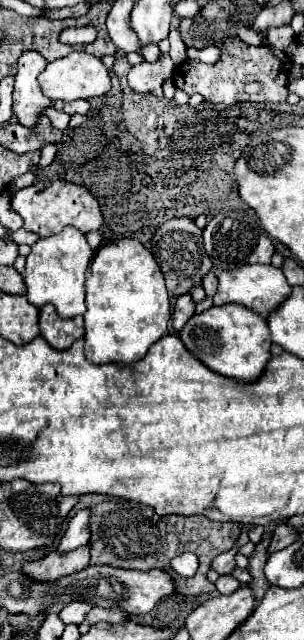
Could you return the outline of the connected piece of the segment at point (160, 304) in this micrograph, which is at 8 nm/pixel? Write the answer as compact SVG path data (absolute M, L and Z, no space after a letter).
M116 238L98 248L86 278L84 340L92 364L138 362L168 332L170 294L152 252L136 238Z

